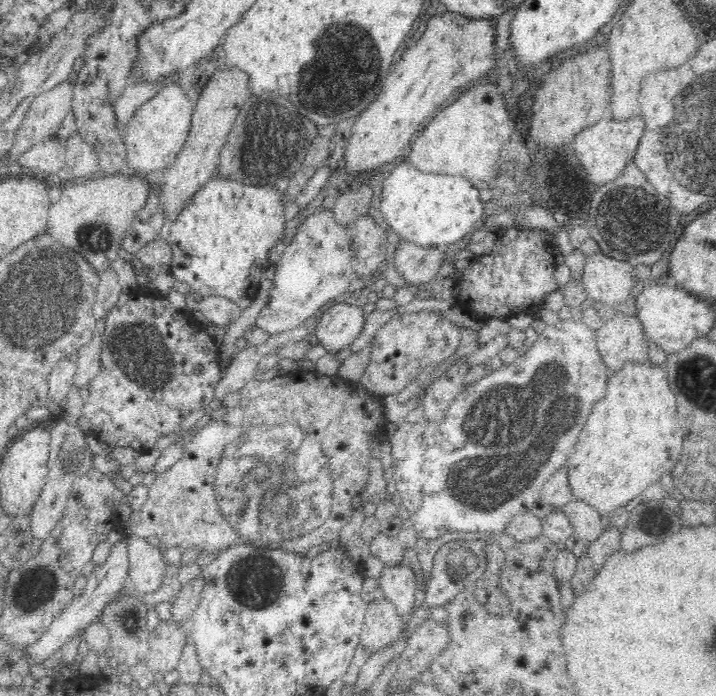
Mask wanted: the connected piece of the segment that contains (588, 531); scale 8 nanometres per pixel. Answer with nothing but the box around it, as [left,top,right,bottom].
[564,499,604,541]

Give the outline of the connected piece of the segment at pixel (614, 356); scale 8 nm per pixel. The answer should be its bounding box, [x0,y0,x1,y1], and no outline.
[595,312,650,370]

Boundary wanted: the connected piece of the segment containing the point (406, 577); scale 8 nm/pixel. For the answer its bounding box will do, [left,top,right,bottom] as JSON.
[379,561,416,616]

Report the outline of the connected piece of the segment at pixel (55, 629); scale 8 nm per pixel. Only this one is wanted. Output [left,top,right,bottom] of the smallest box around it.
[24,529,130,668]

